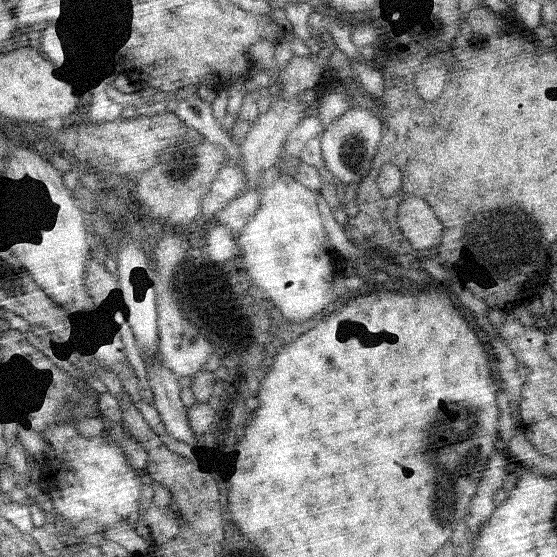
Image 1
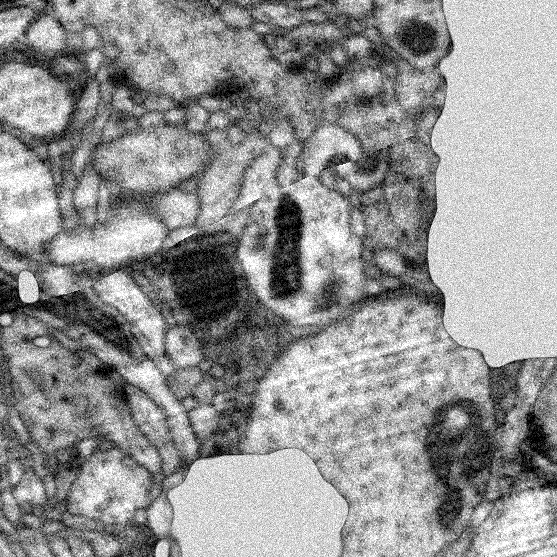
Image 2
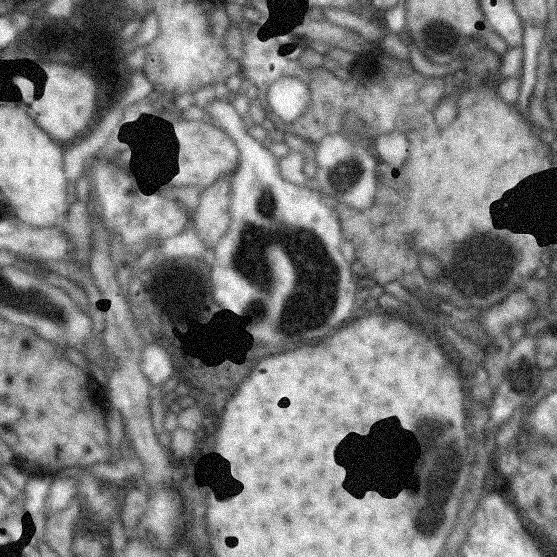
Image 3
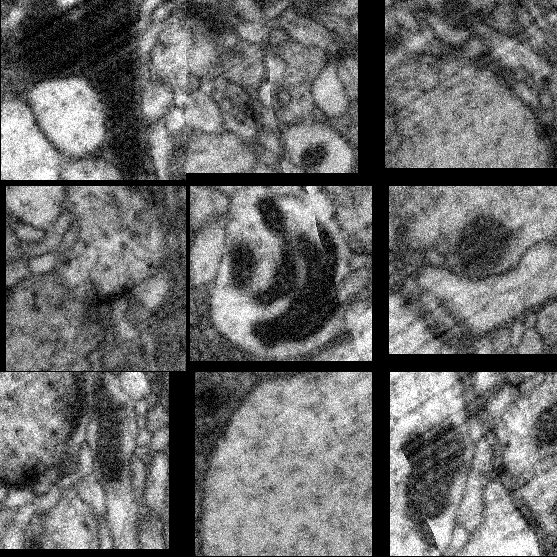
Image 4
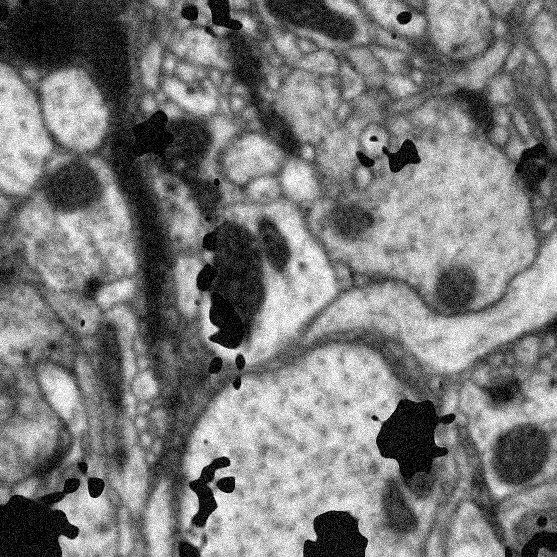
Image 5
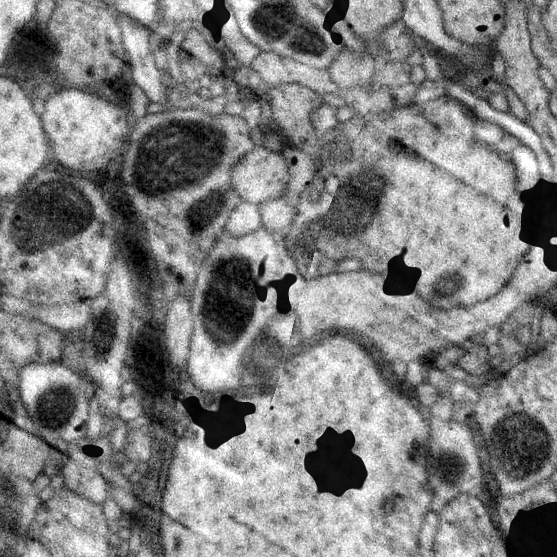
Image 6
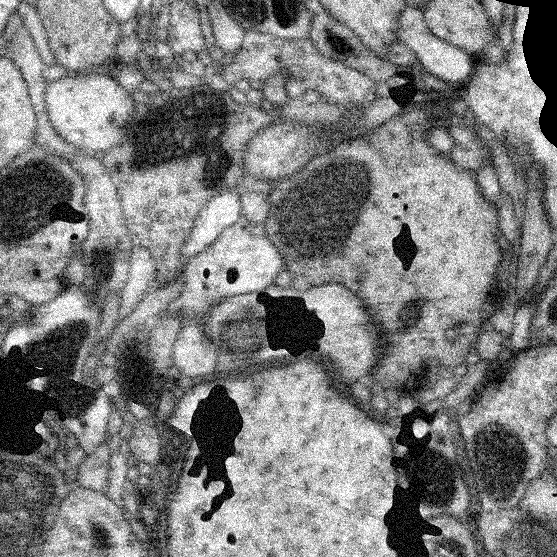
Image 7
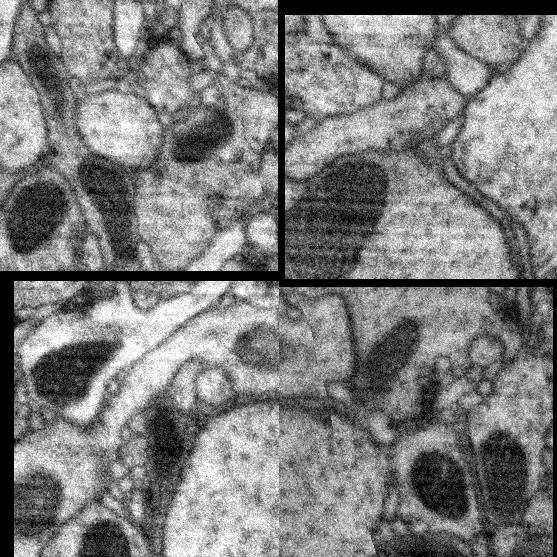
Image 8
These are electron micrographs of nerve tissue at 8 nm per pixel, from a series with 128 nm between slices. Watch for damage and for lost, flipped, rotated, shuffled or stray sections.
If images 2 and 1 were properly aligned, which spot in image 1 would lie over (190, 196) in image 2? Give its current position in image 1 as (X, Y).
(205, 188)

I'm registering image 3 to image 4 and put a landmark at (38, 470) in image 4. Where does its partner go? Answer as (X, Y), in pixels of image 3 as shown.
(52, 464)

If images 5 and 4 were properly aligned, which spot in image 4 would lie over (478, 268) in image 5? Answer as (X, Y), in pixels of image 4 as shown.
(492, 236)

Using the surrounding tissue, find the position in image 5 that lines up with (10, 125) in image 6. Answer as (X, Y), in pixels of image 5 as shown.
(16, 110)

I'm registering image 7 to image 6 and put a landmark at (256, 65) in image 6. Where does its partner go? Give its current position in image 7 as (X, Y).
(248, 43)

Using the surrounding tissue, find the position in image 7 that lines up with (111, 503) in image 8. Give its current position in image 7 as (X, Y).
(108, 497)

